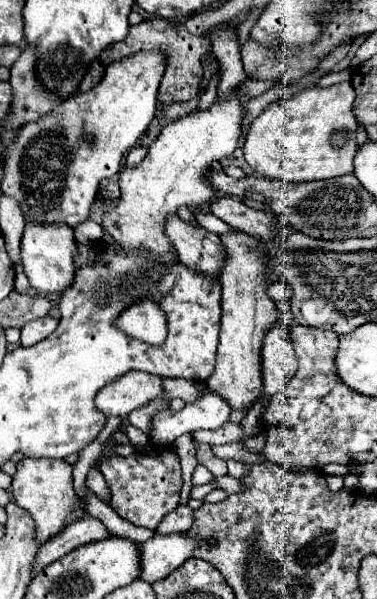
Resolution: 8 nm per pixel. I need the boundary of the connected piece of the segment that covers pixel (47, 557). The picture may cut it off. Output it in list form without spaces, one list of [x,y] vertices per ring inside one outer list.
[[[89,514],[77,522],[73,522],[71,526],[67,526],[67,530],[51,540],[39,556],[39,564],[35,566],[35,572],[39,572],[43,566],[51,564],[53,560],[65,556],[67,552],[91,544],[91,542],[99,542],[99,540],[107,540],[111,536],[111,532],[105,528],[105,524],[101,524],[97,518],[91,518]]]

